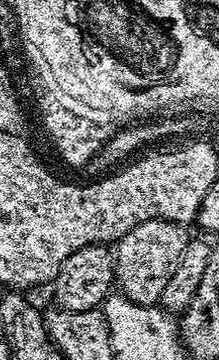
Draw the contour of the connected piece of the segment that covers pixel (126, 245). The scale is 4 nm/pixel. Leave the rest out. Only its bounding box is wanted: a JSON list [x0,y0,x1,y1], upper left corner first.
[114,219,188,305]

